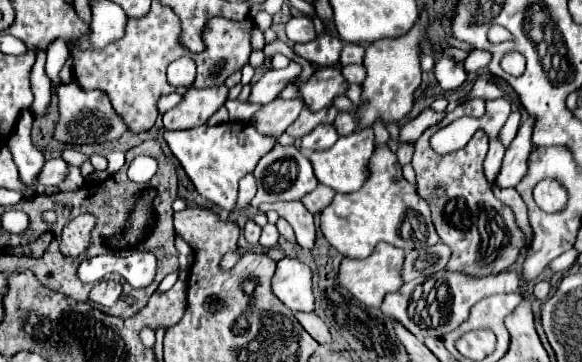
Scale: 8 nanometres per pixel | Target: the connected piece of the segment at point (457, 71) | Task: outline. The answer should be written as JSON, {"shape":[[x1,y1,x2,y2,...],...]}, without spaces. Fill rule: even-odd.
{"shape":[[448,58,436,60,434,76,436,76,438,84,442,86,442,90,456,90,466,80,466,72,464,72,462,64,456,64]]}

